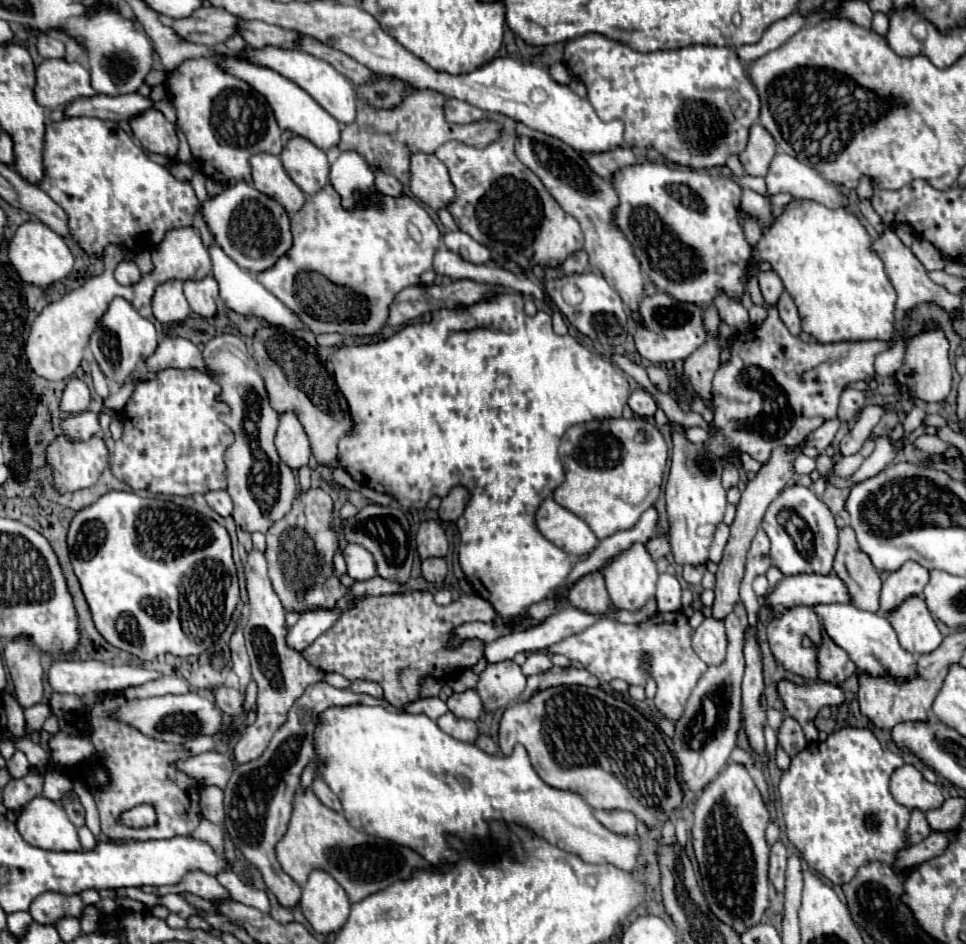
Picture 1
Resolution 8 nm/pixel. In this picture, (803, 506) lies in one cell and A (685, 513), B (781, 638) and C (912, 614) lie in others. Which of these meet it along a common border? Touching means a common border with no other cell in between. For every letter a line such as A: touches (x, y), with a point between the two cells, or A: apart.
A: apart
B: apart
C: apart

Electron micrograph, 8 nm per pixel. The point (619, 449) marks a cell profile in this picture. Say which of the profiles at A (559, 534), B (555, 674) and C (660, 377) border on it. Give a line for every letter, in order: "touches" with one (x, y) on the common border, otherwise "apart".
A: touches (576, 515)
B: apart
C: apart

